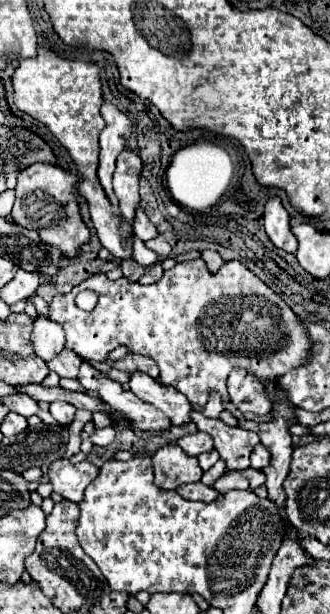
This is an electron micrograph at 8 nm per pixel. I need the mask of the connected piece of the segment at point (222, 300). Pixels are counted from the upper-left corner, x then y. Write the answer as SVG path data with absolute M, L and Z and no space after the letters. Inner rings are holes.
M199 258L175 264L151 286L129 282L127 278L109 280L105 274L95 274L75 288L71 284L53 286L62 294L53 298L49 318L63 326L67 336L65 348L83 360L101 362L111 350L125 344L131 352L153 358L161 370L159 382L183 392L193 406L203 406L209 394L217 392L233 414L239 412L229 404L225 384L231 370L245 368L255 376L263 376L269 390L275 392L275 418L269 422L249 422L249 430L257 432L261 444L271 452L271 462L263 470L267 476L267 498L277 502L285 516L281 484L289 472L293 452L289 424L295 424L297 418L295 406L287 400L285 392L277 392L277 378L305 366L313 344L307 326L297 320L295 312L261 278L237 260L225 262L217 274L211 274ZM81 290L95 290L99 294L99 302L91 312L83 312L75 304L75 296Z

